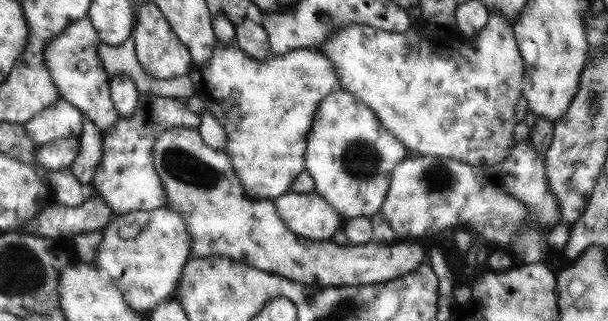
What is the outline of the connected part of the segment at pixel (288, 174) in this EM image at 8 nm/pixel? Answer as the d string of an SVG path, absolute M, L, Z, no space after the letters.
M215 42L212 57L203 67L192 66L188 76L195 96L203 100L205 107L224 128L227 138L224 152L231 159L244 192L253 198L271 200L289 192L292 182L304 169L307 136L320 102L339 88L337 72L333 70L329 57L319 52L317 47L309 47L291 50L283 56L271 55L267 60L255 60L243 53L235 43L223 45Z

